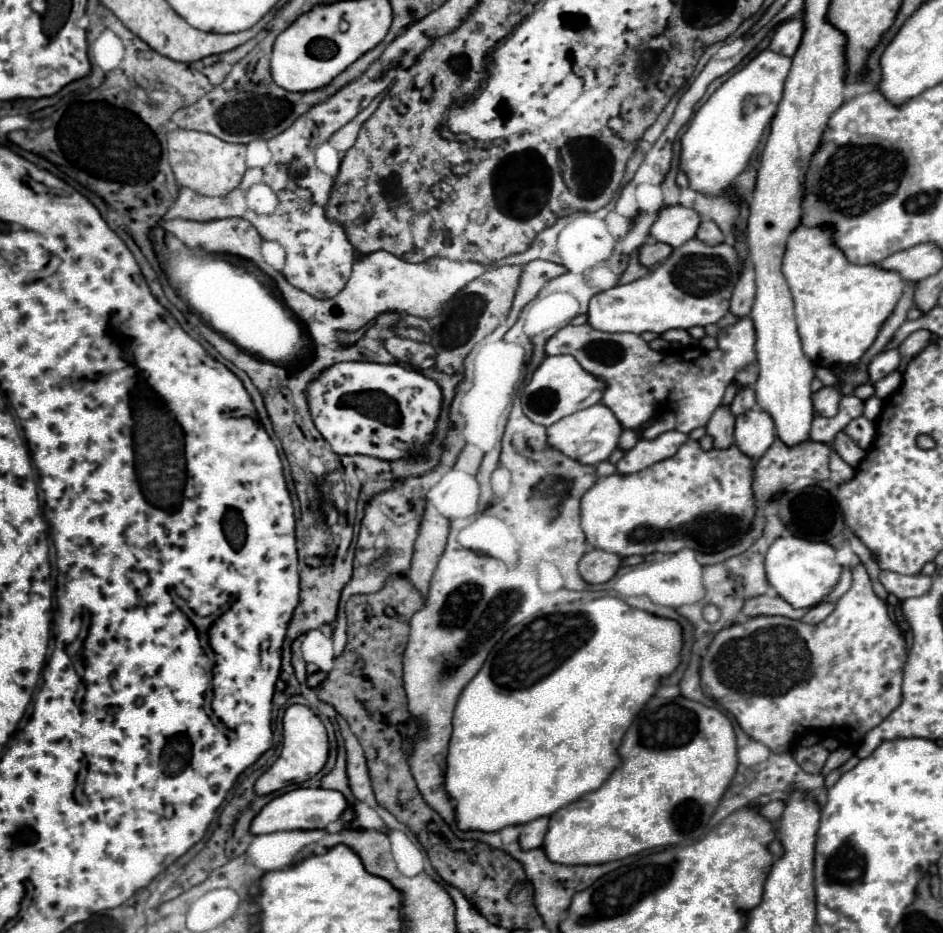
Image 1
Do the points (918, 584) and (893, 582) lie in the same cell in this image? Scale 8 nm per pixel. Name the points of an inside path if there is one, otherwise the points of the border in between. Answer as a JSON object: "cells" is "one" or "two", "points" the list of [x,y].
{"cells":"one","points":[[913,592]]}

